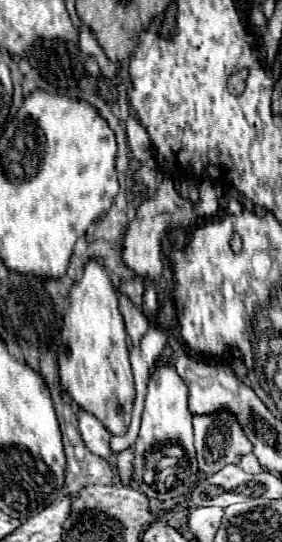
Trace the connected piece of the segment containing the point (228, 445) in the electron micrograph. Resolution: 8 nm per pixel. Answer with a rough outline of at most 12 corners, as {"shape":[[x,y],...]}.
{"shape":[[229,413],[195,415],[199,469],[207,475],[251,453]]}

